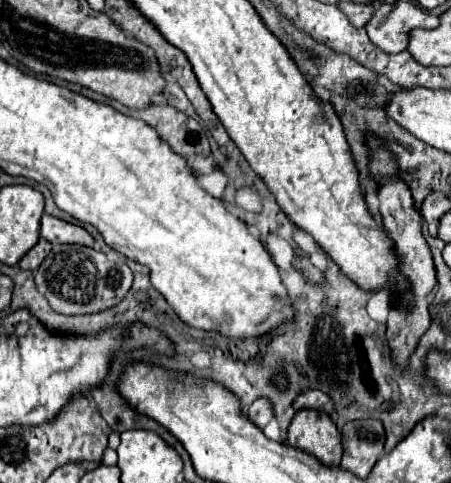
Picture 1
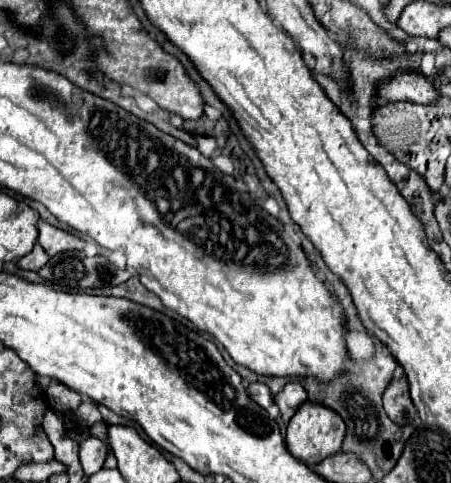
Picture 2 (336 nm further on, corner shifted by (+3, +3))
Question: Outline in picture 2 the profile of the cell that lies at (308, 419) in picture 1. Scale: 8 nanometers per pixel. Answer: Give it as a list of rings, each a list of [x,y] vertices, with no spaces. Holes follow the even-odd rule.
[[[305,402],[301,404],[301,408],[295,412],[295,416],[289,420],[287,426],[287,450],[301,462],[305,462],[307,466],[315,466],[321,460],[325,460],[327,456],[331,456],[333,452],[341,450],[341,442],[345,438],[345,422],[341,420],[341,416],[329,408],[325,408],[323,404],[317,402]]]

